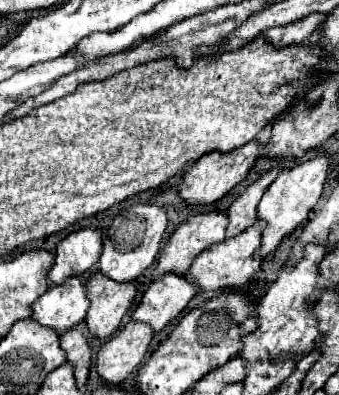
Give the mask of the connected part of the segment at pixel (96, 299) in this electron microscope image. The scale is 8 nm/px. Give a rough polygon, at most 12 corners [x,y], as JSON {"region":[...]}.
{"region":[[96,272],[86,282],[88,332],[112,336],[136,294]]}

